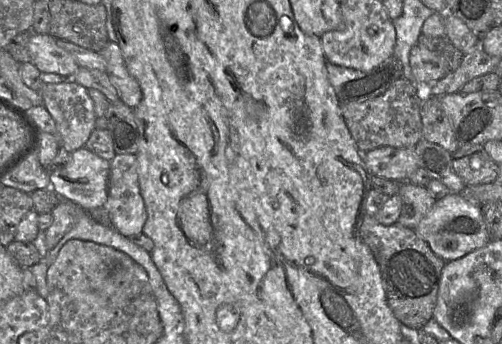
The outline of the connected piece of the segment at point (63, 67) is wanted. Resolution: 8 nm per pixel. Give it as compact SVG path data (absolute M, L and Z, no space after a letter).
M32 33L28 41L31 62L41 71L68 77L80 66L74 57L57 44L56 38L48 33Z

